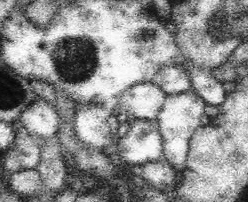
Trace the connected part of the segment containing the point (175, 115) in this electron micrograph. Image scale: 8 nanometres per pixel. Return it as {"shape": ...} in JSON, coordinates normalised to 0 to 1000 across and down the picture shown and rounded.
{"shape":[[[774,441],[677,470],[633,574],[641,658],[657,678],[657,782],[706,837],[718,871],[746,832],[758,723],[810,614],[831,505]]]}

